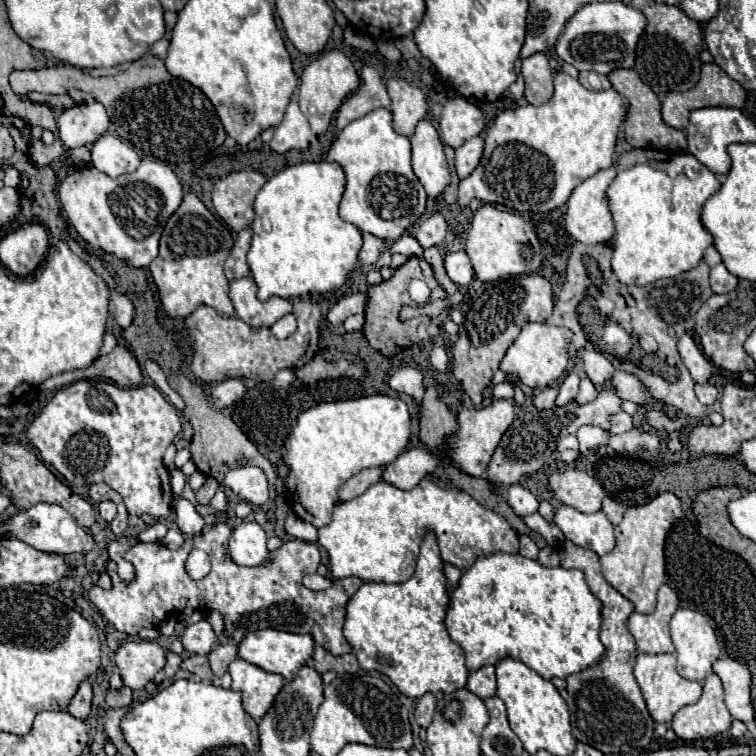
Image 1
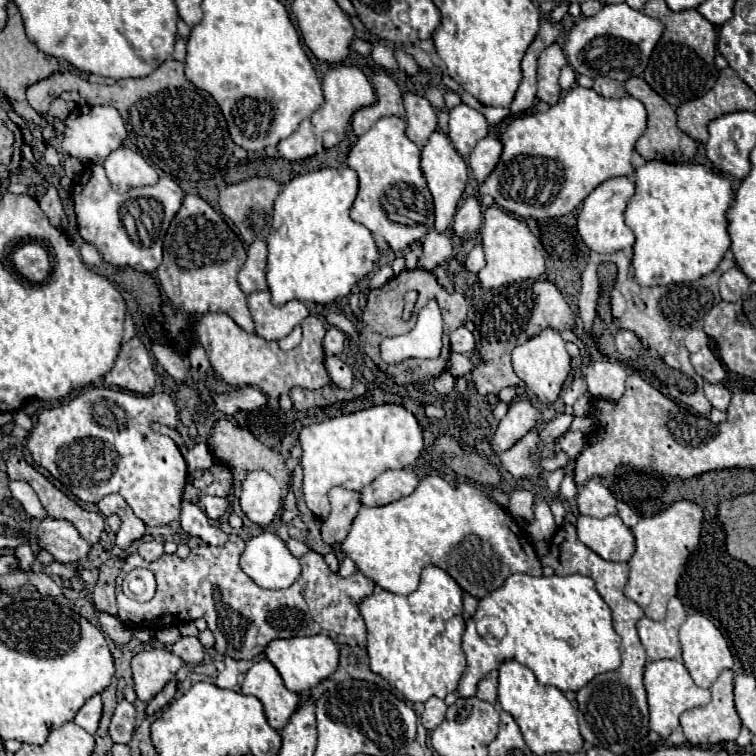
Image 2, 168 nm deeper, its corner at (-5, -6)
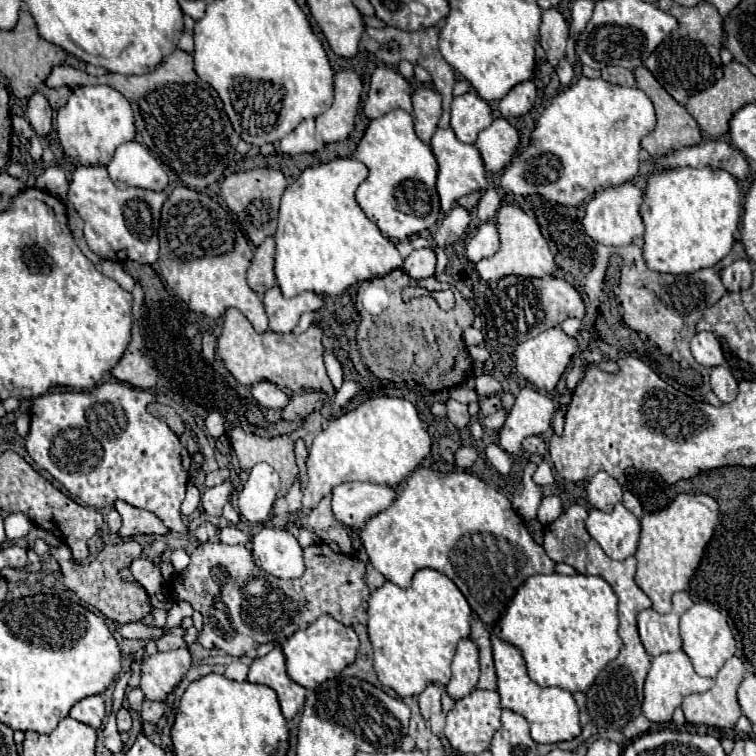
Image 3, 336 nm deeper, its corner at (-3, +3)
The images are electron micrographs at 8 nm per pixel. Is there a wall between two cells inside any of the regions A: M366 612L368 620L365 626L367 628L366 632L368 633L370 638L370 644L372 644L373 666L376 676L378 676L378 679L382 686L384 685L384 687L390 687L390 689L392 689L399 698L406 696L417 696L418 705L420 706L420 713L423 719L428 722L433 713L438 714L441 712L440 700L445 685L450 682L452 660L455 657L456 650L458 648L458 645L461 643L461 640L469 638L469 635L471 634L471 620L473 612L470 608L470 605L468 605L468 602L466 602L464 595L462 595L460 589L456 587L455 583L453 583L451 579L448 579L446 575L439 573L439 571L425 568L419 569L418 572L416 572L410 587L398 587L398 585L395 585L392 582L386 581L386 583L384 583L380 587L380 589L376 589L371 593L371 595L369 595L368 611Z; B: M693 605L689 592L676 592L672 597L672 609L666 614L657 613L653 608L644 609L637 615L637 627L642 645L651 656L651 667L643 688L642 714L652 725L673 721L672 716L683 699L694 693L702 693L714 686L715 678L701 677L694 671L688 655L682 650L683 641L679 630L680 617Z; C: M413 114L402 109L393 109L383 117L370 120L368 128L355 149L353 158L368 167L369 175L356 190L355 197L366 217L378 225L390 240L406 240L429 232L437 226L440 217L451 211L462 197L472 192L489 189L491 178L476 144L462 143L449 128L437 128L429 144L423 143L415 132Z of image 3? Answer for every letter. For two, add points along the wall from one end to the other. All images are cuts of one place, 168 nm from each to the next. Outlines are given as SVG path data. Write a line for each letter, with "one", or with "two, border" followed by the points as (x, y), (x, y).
A: two, border (443, 687), (436, 683), (430, 683), (419, 696)
B: two, border (681, 650), (663, 652), (651, 657)
C: two, border (429, 143), (438, 168), (436, 192), (442, 214)

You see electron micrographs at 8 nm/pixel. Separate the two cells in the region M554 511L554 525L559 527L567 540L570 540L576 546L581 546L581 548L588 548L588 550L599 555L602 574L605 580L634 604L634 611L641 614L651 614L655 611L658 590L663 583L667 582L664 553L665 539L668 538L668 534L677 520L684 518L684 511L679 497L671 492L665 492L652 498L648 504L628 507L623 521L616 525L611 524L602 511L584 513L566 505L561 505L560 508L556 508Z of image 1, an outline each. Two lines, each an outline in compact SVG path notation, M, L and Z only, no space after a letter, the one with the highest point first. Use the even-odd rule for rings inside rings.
M665 492L648 504L628 507L623 521L614 525L616 544L609 554L600 557L602 574L615 590L634 604L634 611L641 614L655 611L658 590L667 582L665 539L680 518L684 518L681 499Z
M561 505L555 510L554 525L557 525L567 540L606 556L615 548L614 524L604 512L584 513L571 506Z

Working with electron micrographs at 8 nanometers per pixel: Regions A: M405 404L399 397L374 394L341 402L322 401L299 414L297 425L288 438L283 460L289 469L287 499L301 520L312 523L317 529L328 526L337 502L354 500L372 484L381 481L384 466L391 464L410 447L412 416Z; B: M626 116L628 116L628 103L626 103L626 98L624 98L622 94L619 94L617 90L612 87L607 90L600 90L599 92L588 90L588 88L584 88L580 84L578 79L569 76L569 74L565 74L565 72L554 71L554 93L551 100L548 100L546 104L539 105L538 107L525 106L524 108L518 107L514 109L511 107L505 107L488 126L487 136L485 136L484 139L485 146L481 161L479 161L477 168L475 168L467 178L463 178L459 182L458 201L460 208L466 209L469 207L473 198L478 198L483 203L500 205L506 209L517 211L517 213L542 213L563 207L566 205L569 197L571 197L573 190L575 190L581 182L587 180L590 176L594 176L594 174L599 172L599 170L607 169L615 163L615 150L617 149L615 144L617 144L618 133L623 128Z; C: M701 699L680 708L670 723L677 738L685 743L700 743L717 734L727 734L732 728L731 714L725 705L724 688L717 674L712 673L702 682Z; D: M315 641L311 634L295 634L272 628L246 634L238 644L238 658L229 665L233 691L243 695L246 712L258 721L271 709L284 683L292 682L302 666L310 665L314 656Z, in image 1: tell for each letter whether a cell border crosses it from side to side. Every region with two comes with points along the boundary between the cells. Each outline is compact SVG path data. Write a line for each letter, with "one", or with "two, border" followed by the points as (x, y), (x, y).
A: two, border (383, 467), (366, 467), (349, 477), (337, 490), (338, 501)
B: one
C: one
D: two, border (238, 657), (254, 663), (266, 671), (278, 673), (285, 681)

